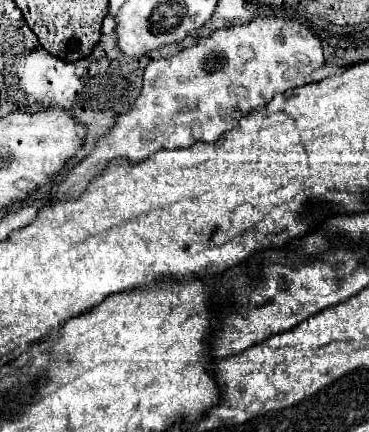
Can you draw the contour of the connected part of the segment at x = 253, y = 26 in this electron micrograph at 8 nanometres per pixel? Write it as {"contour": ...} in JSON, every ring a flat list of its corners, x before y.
{"contour":[[258,17,246,25,218,29,190,49,184,49,166,59,152,61,144,71,144,87,134,107,126,115,120,115,114,129,96,143,90,157,80,161,68,173,56,197,78,197,84,187,94,177,98,177,108,165,108,161,112,161,114,157,128,157,134,163,144,157,150,157,160,149,190,147,194,141,214,143,222,133,230,131,232,127,238,127,238,121,244,115,268,105,276,93,284,93,288,89,312,83,312,73,322,65,324,55,320,39,310,30,292,30,292,20,278,17]]}

